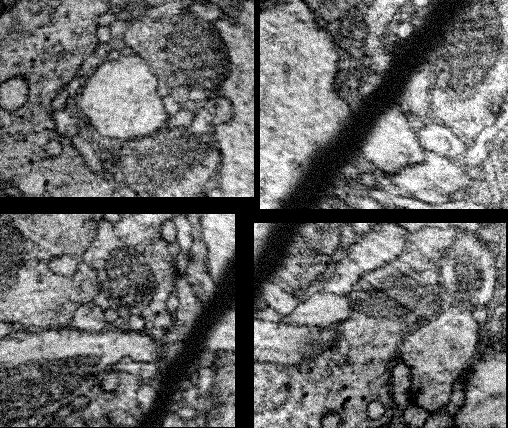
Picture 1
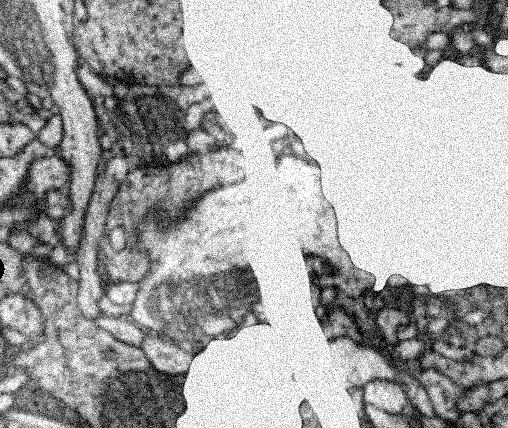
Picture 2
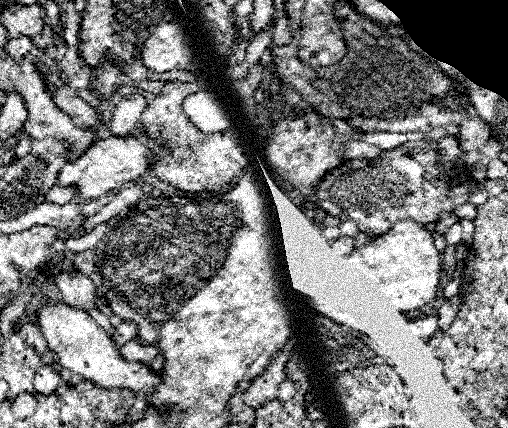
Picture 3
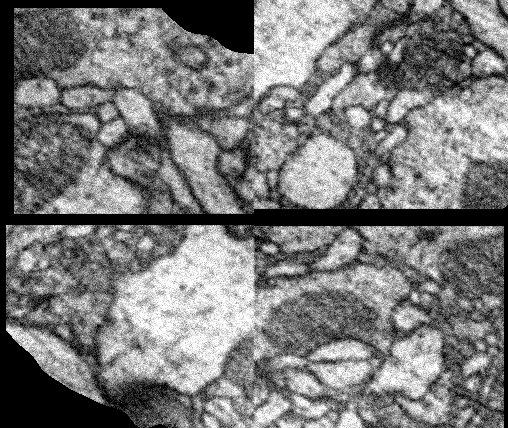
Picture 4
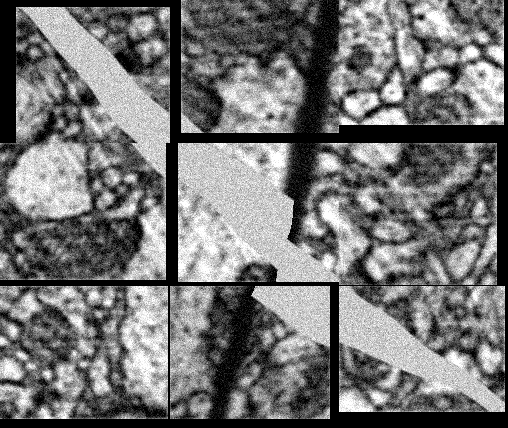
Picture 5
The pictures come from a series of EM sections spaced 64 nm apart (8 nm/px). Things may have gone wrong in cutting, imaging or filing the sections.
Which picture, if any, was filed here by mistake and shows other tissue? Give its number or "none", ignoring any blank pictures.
none

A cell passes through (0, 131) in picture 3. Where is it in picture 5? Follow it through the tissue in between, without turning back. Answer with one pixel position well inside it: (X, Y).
(459, 263)

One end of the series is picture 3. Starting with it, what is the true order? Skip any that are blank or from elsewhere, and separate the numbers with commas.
3, 5, 1, 4, 2

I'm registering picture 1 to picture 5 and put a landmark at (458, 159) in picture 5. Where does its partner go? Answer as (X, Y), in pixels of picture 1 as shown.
(497, 52)

